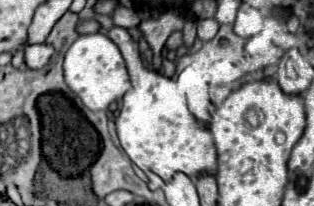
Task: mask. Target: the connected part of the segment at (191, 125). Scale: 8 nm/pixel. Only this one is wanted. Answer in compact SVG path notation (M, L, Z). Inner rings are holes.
M113 26L107 36L119 46L133 86L123 98L123 106L119 110L119 116L115 118L117 136L129 160L143 172L157 174L159 178L163 178L163 182L169 182L177 172L183 172L189 178L195 178L199 174L215 176L217 152L211 130L207 124L195 120L195 116L189 112L185 94L177 88L177 82L143 66L137 42L125 28Z

